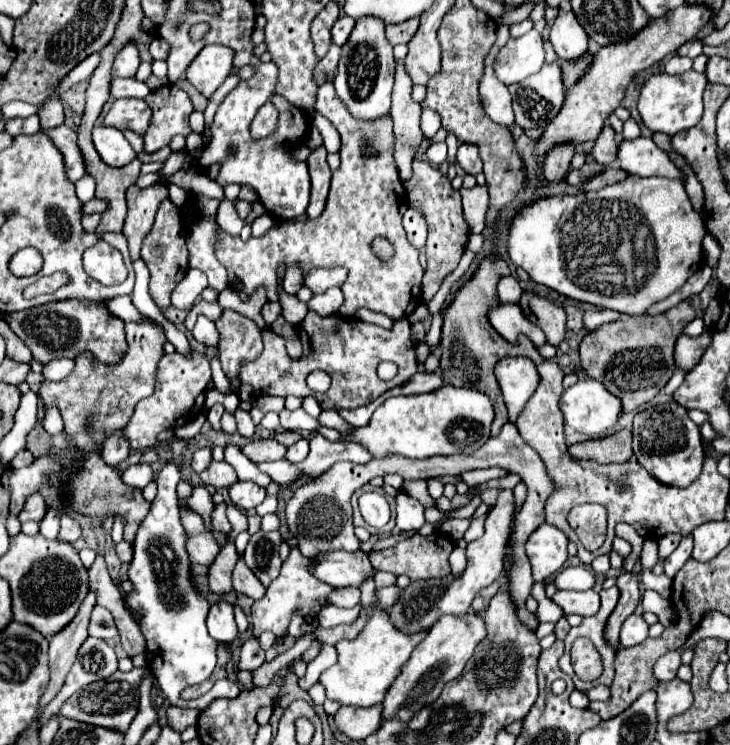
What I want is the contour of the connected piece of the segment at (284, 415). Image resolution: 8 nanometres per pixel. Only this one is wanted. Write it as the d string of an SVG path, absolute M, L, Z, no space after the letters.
M303 408L295 410L295 412L289 412L289 410L283 410L279 414L279 420L281 420L281 428L283 430L309 430L309 432L317 432L321 436L325 436L327 440L339 440L341 434L337 430L331 430L331 428L325 428L321 426L315 418L311 418Z

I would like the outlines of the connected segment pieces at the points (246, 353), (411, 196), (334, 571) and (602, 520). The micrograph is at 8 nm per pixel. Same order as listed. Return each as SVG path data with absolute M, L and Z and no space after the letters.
M225 310L215 324L221 334L217 352L223 372L229 380L239 380L241 366L263 352L261 328L251 318L235 310Z
M413 160L413 176L405 182L407 200L409 206L419 210L427 222L427 270L421 284L421 295L425 300L431 300L439 286L443 284L445 276L449 276L457 268L457 260L461 260L461 254L465 252L469 226L463 218L461 210L461 196L459 190L453 190L449 178L441 174L435 166L431 166L425 160Z
M329 552L315 558L319 564L313 568L319 580L333 588L355 586L359 588L367 578L375 576L375 570L365 552Z
M588 503L575 506L569 512L569 526L577 532L581 544L587 550L597 550L605 542L607 513L599 504Z

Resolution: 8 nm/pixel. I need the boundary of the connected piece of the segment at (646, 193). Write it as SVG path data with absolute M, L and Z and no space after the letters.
M627 176L615 186L575 196L541 198L525 206L509 228L509 258L521 266L533 282L543 284L567 298L595 304L599 308L641 316L655 302L677 292L687 278L701 268L703 238L707 234L701 212L693 210L679 180Z

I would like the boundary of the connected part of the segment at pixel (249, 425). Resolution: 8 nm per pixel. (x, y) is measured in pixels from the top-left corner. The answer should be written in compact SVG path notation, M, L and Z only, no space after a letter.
M237 408L235 420L237 420L237 432L239 432L241 436L245 436L245 438L251 438L253 432L255 432L255 424L253 424L249 412L243 412L241 408Z

